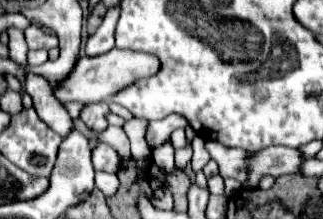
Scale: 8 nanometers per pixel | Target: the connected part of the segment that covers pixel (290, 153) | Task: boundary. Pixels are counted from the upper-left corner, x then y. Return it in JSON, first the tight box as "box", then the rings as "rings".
{"box":[247,146,303,188],"rings":[[[273,146],[265,148],[263,152],[255,152],[253,158],[249,160],[249,180],[247,188],[257,188],[261,176],[271,174],[271,176],[281,176],[281,174],[293,174],[299,172],[303,164],[303,154],[297,148],[287,148],[287,146]]]}

